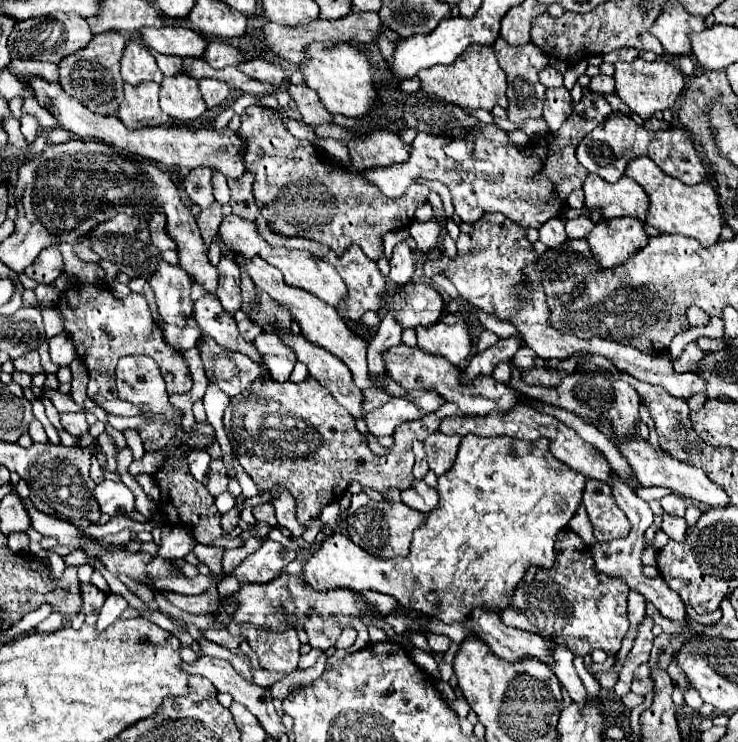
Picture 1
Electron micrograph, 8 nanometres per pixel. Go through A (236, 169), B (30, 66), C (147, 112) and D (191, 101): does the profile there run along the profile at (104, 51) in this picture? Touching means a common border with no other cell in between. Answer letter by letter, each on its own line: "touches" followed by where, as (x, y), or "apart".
A: touches (82, 102)
B: touches (58, 73)
C: touches (122, 99)
D: apart

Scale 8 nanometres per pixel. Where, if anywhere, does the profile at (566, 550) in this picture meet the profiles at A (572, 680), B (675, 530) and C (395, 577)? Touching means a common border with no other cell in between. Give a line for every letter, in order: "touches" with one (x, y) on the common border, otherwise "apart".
A: touches (566, 646)
B: apart
C: touches (537, 567)

